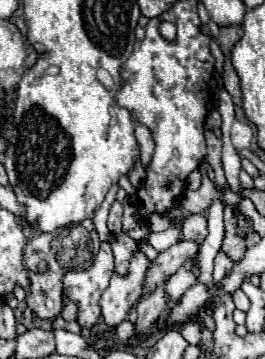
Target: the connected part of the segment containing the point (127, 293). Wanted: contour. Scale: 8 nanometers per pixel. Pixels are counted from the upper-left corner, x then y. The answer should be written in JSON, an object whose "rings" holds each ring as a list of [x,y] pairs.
{"rings":[[[138,251],[128,267],[126,275],[114,273],[110,279],[110,285],[104,289],[100,297],[100,309],[102,309],[102,321],[114,329],[122,321],[128,319],[128,311],[136,305],[136,301],[142,295],[142,281],[148,269],[148,259]]]}

